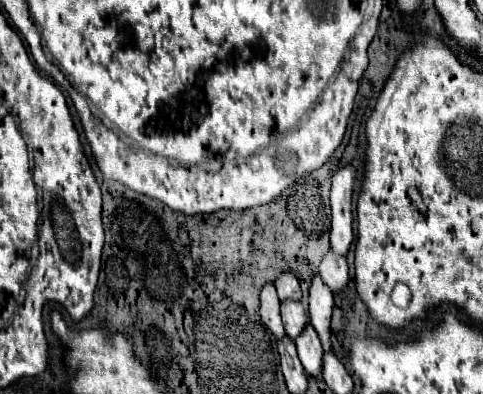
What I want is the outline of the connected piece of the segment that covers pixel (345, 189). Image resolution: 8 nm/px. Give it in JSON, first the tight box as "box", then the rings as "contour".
{"box":[330,165,356,255],"contour":[[[346,165],[336,171],[332,177],[330,205],[332,205],[332,231],[330,231],[330,247],[332,251],[346,255],[348,247],[354,239],[352,233],[352,193],[354,193],[356,169]]]}

